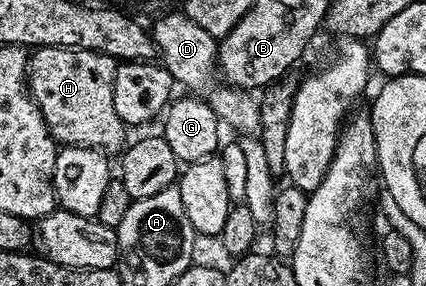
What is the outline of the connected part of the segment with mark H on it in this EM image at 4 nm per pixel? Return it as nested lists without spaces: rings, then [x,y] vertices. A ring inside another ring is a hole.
[[[40,46],[29,55],[30,95],[40,108],[55,142],[62,146],[91,146],[103,152],[123,149],[128,130],[120,116],[116,116],[116,104],[112,104],[118,68],[115,59],[100,52],[73,50],[67,46]]]

